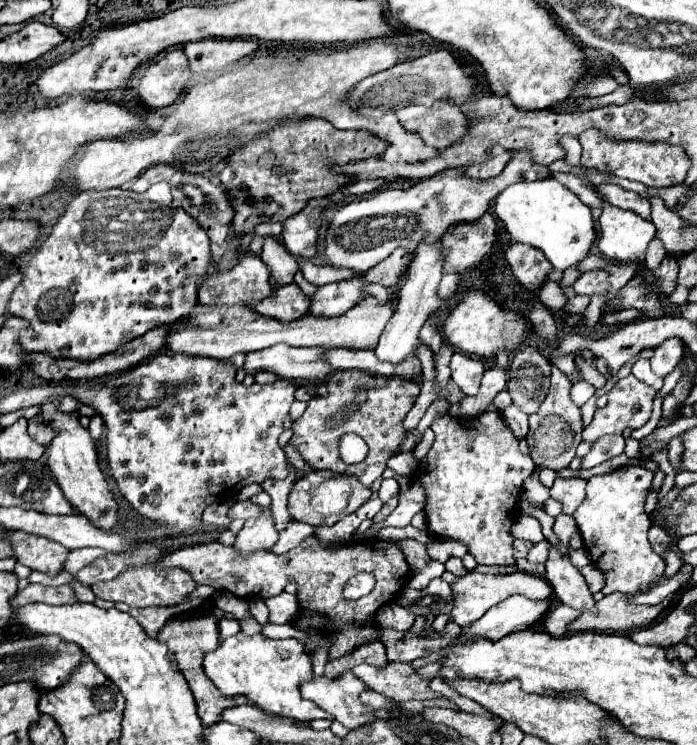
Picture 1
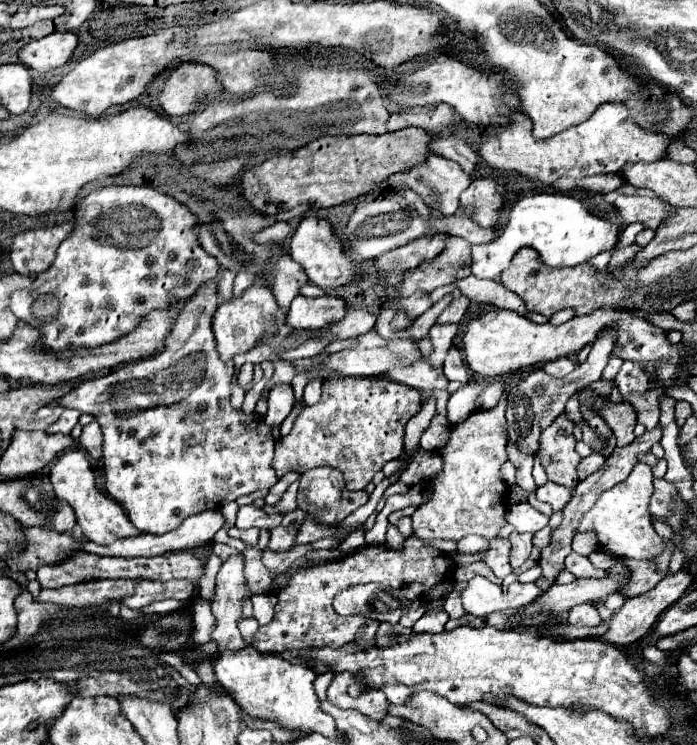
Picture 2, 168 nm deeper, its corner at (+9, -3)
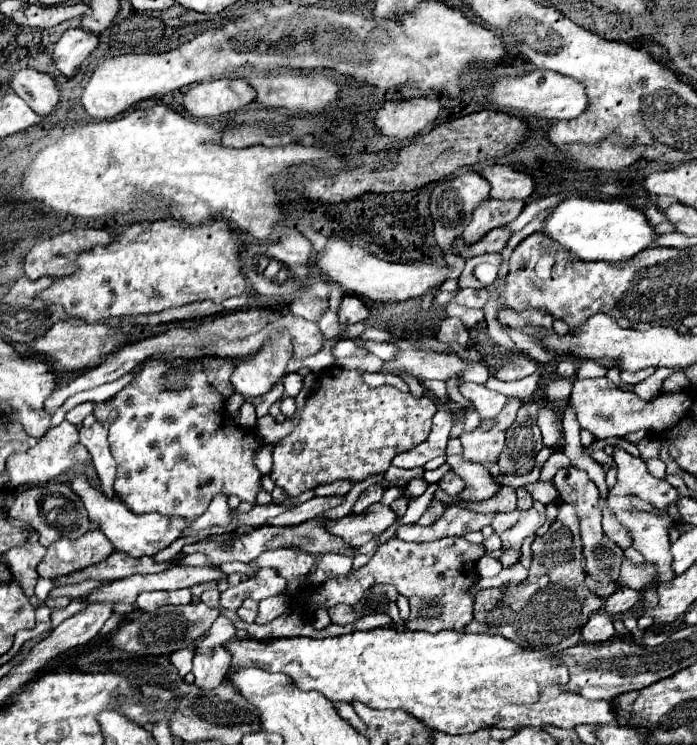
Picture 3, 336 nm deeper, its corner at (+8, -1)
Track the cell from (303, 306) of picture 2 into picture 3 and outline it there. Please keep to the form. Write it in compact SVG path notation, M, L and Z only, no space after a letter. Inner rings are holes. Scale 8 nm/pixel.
M344 297L338 317L340 317L340 323L352 325L352 323L366 321L370 317L370 309L358 297Z

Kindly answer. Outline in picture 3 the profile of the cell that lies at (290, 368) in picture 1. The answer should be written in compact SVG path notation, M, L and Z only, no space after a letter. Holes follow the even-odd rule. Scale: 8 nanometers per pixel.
M398 351L394 361L386 361L382 373L412 373L424 379L456 379L462 381L466 363L458 355L442 355L430 351Z

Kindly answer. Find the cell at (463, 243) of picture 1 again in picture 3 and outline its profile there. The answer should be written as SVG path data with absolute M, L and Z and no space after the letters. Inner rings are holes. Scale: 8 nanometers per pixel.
M338 237L328 239L326 251L316 255L316 263L322 271L328 273L328 277L332 281L340 283L344 289L354 291L366 299L384 301L384 303L420 297L426 291L440 287L446 281L446 275L450 271L448 267L438 267L438 265L430 265L430 263L414 263L414 265L388 263L388 261L382 261L382 259L366 253L362 247L348 245L346 241L342 241Z

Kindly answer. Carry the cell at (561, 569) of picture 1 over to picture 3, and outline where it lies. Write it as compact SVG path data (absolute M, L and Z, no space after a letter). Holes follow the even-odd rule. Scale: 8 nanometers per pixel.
M594 613L582 629L582 639L586 643L604 643L614 637L616 637L616 629L612 625L612 617L606 613Z

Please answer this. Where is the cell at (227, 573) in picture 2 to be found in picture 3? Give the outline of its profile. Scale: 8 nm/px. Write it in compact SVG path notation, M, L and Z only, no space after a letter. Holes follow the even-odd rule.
M222 615L218 621L206 631L206 639L196 645L194 655L194 677L196 687L210 691L226 681L230 673L230 653L222 647L224 641L236 637L236 627Z

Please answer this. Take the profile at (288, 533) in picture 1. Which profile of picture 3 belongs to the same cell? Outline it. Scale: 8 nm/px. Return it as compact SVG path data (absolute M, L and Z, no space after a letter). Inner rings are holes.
M374 503L366 515L352 515L342 517L340 521L328 523L328 533L334 533L342 537L350 545L364 545L372 539L376 539L380 533L384 533L388 527L392 527L400 517L382 503Z

